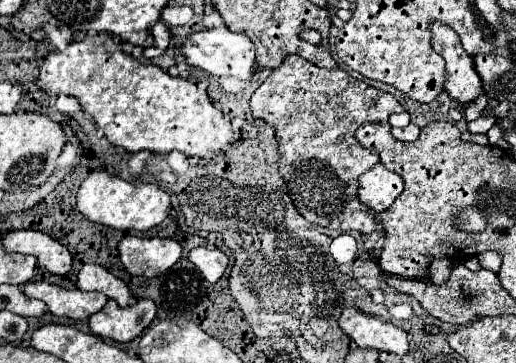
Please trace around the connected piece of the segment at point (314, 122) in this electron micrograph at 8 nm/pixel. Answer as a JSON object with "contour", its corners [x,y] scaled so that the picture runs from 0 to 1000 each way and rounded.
{"contour":[[[558,154],[554,171],[492,248],[484,298],[492,325],[508,325],[535,353],[535,380],[543,386],[543,474],[558,507],[574,579],[597,612],[636,634],[690,634],[698,645],[721,645],[733,634],[729,595],[717,590],[717,573],[694,545],[694,485],[725,457],[733,419],[698,402],[690,358],[702,342],[748,342],[756,314],[779,309],[783,298],[760,259],[709,231],[709,220],[678,209],[663,187],[624,187],[581,154]]]}

